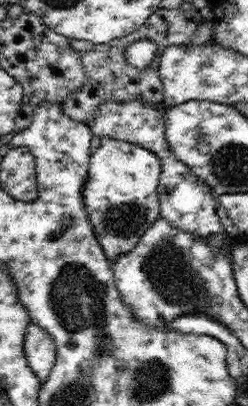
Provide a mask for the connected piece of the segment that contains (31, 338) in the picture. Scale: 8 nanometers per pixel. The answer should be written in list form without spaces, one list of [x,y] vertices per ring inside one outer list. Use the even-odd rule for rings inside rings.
[[[29,321],[24,335],[25,357],[28,366],[35,372],[42,383],[47,381],[55,365],[57,347],[51,334],[39,324]]]

